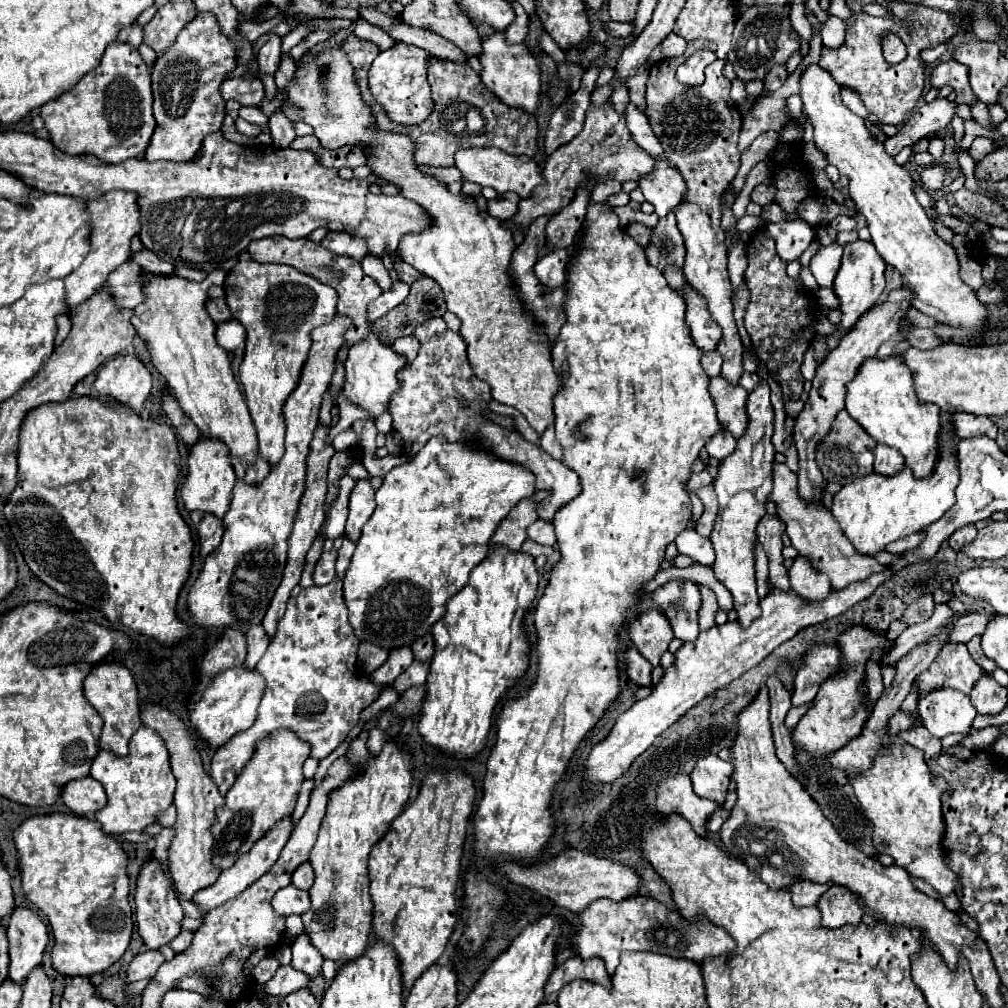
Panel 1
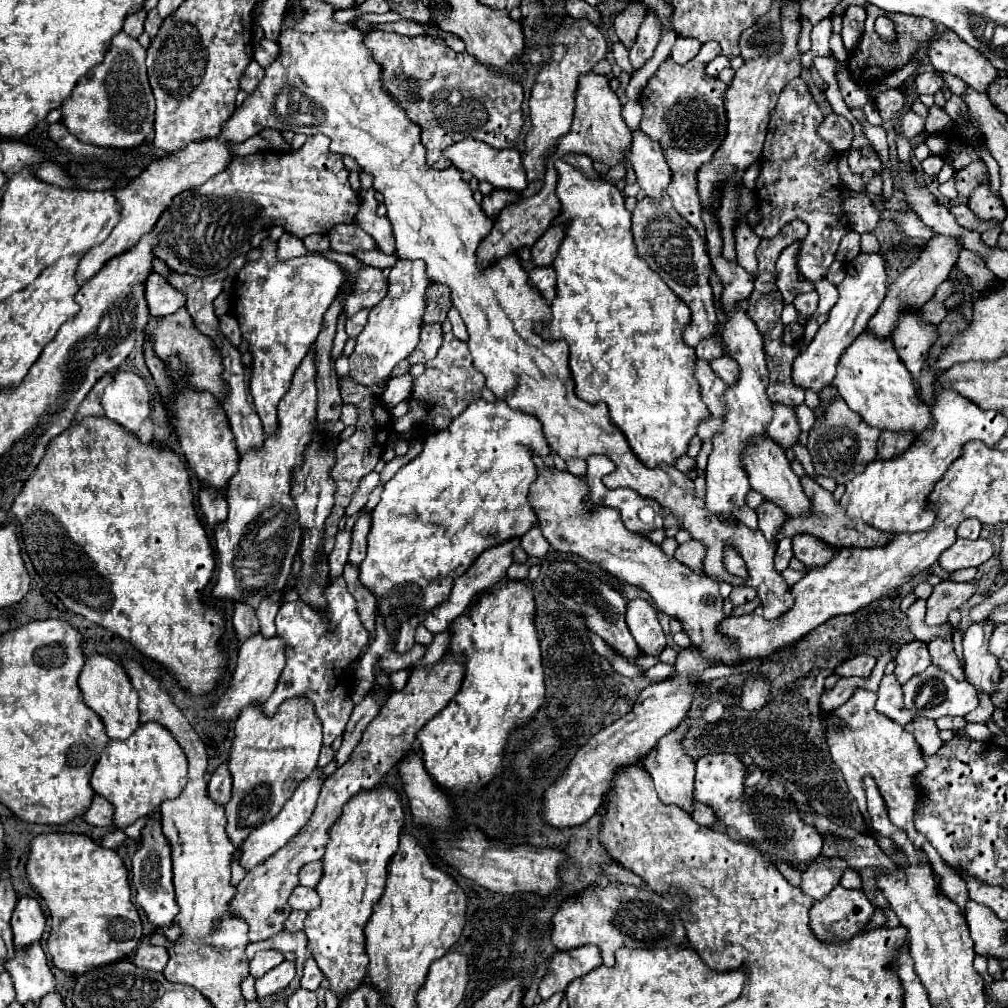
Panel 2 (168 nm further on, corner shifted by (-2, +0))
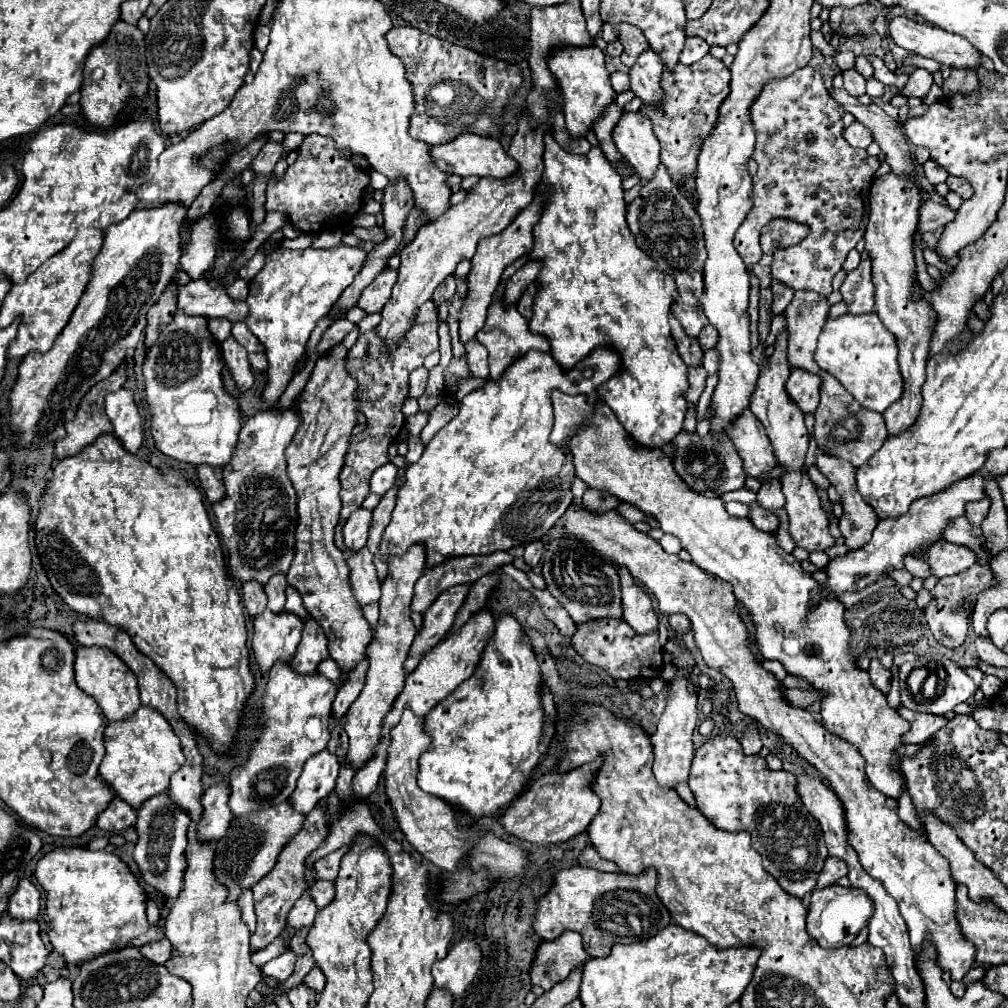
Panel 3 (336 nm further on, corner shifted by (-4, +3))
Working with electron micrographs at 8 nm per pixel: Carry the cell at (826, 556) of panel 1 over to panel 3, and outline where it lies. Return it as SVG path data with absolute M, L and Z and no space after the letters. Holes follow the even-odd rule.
M745 411L735 419L733 429L729 431L729 439L733 441L743 461L745 475L757 479L779 465L763 425L751 411Z

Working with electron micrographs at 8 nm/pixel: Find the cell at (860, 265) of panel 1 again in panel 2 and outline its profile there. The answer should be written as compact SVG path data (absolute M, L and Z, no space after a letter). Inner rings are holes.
M859 254L859 258L853 262L853 266L847 272L847 278L837 286L839 290L839 302L831 308L829 320L819 328L815 338L809 346L801 350L801 354L793 362L793 384L803 390L813 390L819 394L825 386L833 382L837 360L841 358L841 352L851 344L851 340L857 338L867 328L867 322L871 316L875 316L879 304L885 298L887 292L887 274L885 274L885 260L881 254Z

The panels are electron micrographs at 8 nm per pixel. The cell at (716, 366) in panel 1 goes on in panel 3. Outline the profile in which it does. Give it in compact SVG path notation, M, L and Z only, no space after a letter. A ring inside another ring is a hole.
M705 325L703 329L701 329L701 333L699 333L699 345L707 351L707 349L715 349L715 345L717 345L717 341L719 341L719 337L717 337L717 331L715 331L715 327L713 325Z

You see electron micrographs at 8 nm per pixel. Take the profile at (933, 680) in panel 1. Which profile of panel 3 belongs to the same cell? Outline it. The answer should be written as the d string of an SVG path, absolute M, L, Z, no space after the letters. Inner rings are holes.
M975 563L975 567L959 573L959 575L951 575L951 577L943 577L939 579L939 583L935 585L935 589L931 591L933 593L933 603L927 605L925 609L925 619L929 623L929 629L931 633L935 635L935 639L939 641L939 635L941 637L941 643L945 647L959 647L965 637L967 637L967 629L969 629L969 617L973 613L973 607L975 607L975 601L977 601L977 595L985 589L989 589L993 583L991 583L991 567L979 567L979 563Z

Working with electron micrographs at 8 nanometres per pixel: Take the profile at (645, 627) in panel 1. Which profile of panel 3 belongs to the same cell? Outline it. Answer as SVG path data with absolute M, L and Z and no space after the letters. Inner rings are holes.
M619 569L621 575L621 591L623 591L623 619L637 631L637 633L651 633L657 631L659 619L653 611L649 595L635 585L633 577L627 575L627 569Z

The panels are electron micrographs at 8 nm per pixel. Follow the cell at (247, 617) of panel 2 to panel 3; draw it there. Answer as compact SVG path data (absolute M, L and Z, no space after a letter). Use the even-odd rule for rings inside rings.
M247 581L241 585L241 597L243 597L243 605L247 609L247 613L251 617L257 617L259 613L265 611L267 605L267 595L263 591L263 587L257 581Z

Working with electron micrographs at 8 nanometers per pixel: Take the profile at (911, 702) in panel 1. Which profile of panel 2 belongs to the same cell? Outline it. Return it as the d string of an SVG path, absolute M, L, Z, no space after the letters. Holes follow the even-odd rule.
M915 640L915 642L907 644L905 648L901 648L901 652L895 658L895 664L894 674L901 684L905 684L905 680L901 680L901 678L907 678L907 676L911 678L917 672L923 672L931 664L931 656L927 652L925 642Z

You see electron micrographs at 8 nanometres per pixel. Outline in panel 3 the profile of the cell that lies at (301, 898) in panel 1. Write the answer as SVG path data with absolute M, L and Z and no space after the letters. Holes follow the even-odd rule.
M315 879L311 885L309 885L309 893L311 893L311 899L315 901L315 905L321 909L325 905L331 903L333 899L333 883L331 881L323 881L323 879Z

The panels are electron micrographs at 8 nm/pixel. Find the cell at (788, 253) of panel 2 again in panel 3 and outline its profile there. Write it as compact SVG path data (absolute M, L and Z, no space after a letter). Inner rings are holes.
M773 281L771 289L773 289L773 315L783 313L785 307L789 305L789 301L793 299L795 291L791 287L785 287L781 281Z

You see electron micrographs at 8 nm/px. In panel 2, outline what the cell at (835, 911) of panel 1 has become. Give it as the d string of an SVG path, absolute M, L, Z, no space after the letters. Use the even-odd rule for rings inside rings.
M835 886L825 898L817 900L809 910L809 928L813 936L821 942L845 942L857 936L867 922L871 920L875 906L867 900L863 890L847 890L843 886Z

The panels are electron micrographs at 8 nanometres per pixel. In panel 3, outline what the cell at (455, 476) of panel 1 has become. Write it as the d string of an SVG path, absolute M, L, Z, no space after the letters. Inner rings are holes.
M605 347L595 349L595 353L567 373L555 363L551 353L529 351L525 357L519 357L497 381L489 379L485 387L463 397L457 417L453 417L435 435L435 439L425 445L421 459L409 465L405 471L405 483L397 491L391 521L385 527L379 543L381 561L387 563L389 555L393 553L391 547L405 553L411 545L421 543L425 545L425 567L429 569L451 557L507 551L511 547L541 539L559 521L567 505L571 505L571 481L575 477L569 451L549 443L549 433L553 427L549 393L553 389L561 389L569 395L585 393L589 401L597 401L597 387L613 377L617 369L619 355Z

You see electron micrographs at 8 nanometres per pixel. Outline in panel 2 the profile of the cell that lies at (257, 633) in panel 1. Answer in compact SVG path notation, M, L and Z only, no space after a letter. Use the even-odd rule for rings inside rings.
M283 590L269 594L265 600L261 600L259 608L257 608L257 618L261 624L261 632L265 638L275 636L275 616L279 612L279 600L281 600Z

